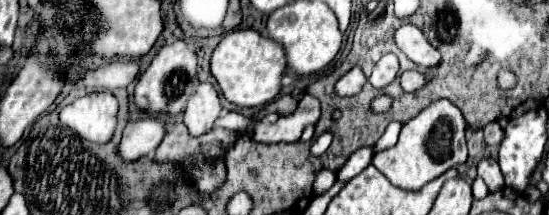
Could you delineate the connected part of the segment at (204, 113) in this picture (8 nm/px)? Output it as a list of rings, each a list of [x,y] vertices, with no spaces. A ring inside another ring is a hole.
[[[208,82],[198,84],[194,96],[190,98],[184,114],[184,124],[188,126],[192,136],[200,136],[212,128],[220,114],[220,96],[216,88]]]

